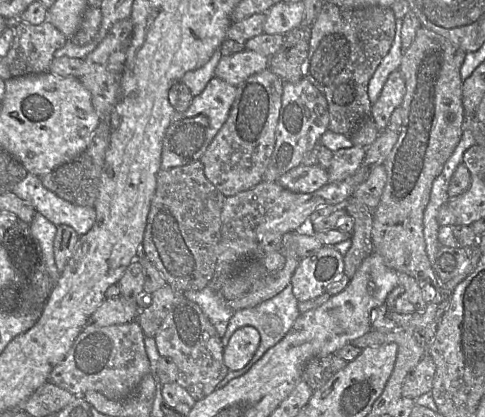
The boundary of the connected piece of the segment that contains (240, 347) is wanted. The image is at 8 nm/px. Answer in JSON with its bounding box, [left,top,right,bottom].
[223,326,260,370]

